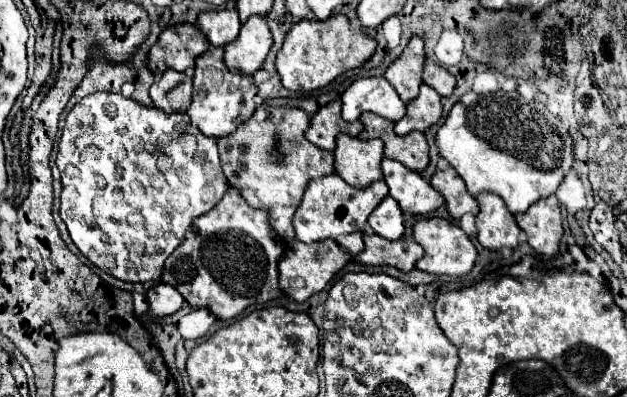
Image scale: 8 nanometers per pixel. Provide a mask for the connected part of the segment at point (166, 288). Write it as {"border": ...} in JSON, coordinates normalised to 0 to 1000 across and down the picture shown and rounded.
{"border":[[[247,713],[238,733],[234,733],[234,788],[231,798],[266,798],[276,793],[289,778],[292,768],[292,748],[285,743],[285,733],[279,733],[273,718],[266,713]]]}

